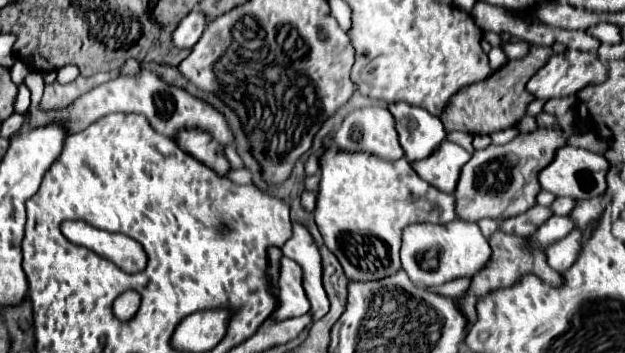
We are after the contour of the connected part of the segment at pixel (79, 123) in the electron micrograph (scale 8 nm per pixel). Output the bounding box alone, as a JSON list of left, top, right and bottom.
[24,70,233,138]

